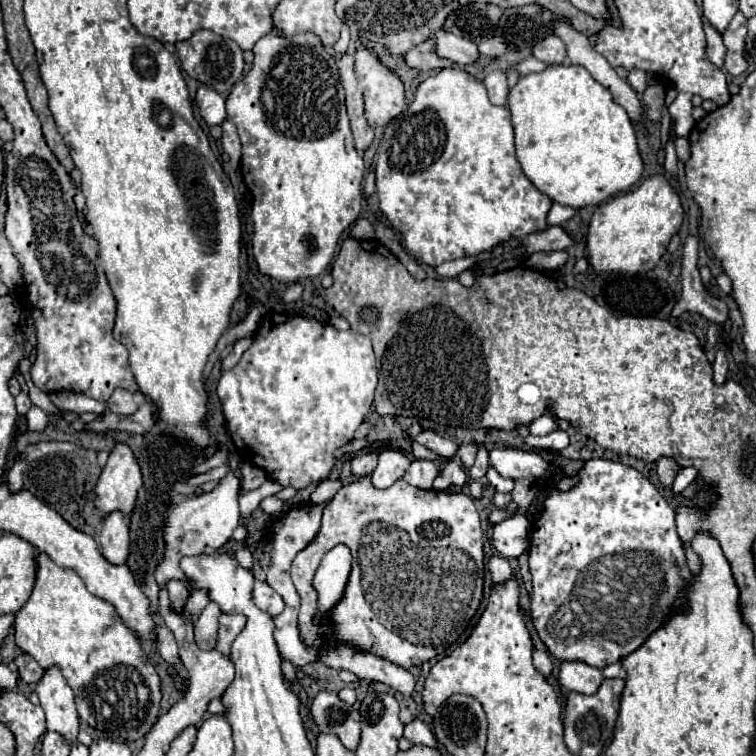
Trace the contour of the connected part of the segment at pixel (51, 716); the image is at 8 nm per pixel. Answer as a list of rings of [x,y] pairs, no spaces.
[[[57,666],[45,670],[37,682],[39,704],[47,716],[47,730],[59,732],[73,746],[79,734],[79,714],[75,710],[75,696]]]

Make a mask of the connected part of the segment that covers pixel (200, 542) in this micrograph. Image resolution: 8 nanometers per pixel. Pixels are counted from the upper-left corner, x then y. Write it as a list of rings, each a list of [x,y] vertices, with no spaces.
[[[231,456],[229,466],[231,470],[225,474],[225,478],[219,480],[219,484],[211,492],[189,498],[167,512],[165,526],[163,526],[165,550],[163,550],[163,558],[159,566],[155,568],[155,580],[159,586],[167,584],[171,578],[185,582],[185,574],[179,568],[179,560],[183,556],[203,554],[205,548],[211,548],[211,550],[221,548],[231,538],[233,530],[237,528],[239,524],[239,502],[237,500],[239,500],[239,490],[241,490],[241,478],[235,476],[235,468],[241,466],[241,458]]]

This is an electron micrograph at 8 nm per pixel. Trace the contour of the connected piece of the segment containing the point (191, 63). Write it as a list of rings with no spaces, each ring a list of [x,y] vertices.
[[[197,30],[191,38],[175,42],[175,48],[183,70],[201,84],[217,90],[221,96],[227,96],[233,84],[243,78],[243,50],[233,40],[223,38],[211,30]]]

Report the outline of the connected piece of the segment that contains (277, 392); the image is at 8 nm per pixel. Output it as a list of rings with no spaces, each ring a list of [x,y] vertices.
[[[275,314],[263,318],[253,336],[253,344],[243,352],[237,366],[221,374],[217,394],[223,402],[229,434],[237,450],[241,450],[241,456],[265,470],[277,484],[301,490],[311,482],[329,478],[335,464],[335,452],[353,440],[355,430],[373,404],[375,386],[377,366],[367,336],[353,330],[341,332],[311,316]]]

